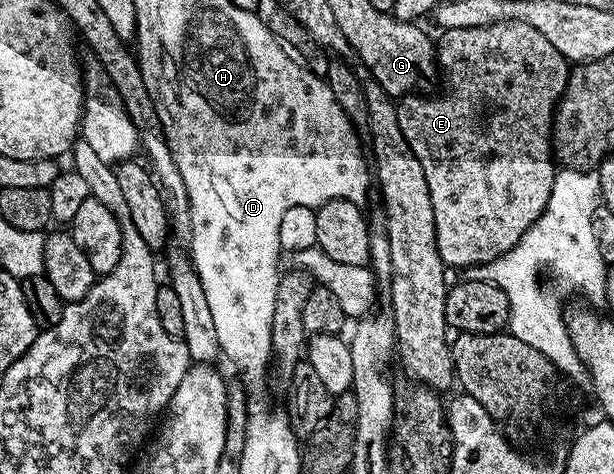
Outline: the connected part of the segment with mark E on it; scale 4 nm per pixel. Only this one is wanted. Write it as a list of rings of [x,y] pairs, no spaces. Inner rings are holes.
[[[499,21],[485,28],[449,29],[444,31],[441,36],[443,37],[438,37],[437,40],[437,64],[442,71],[443,68],[447,71],[445,92],[441,97],[435,96],[429,100],[422,100],[422,95],[419,94],[404,96],[396,103],[395,109],[397,110],[397,122],[401,126],[401,134],[405,135],[406,142],[409,143],[410,149],[417,156],[417,160],[425,172],[429,196],[431,196],[431,204],[433,204],[433,218],[436,220],[437,250],[440,251],[443,263],[448,269],[464,270],[475,264],[485,264],[505,255],[545,210],[557,171],[557,161],[553,155],[555,109],[559,99],[563,97],[567,80],[571,77],[571,68],[569,61],[545,38],[545,35],[541,34],[540,30],[535,30],[533,26],[527,25],[525,21]],[[479,104],[491,104],[491,117],[488,118],[484,128],[474,128]]]

